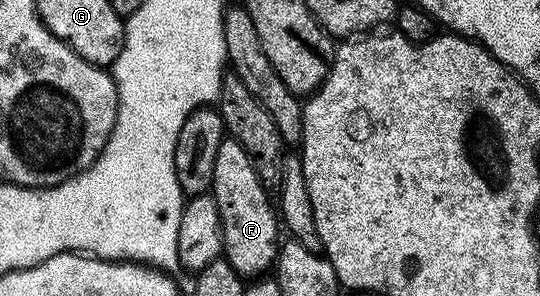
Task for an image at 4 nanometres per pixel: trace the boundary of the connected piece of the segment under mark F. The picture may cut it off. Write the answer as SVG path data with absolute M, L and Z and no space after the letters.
M225 138L222 146L218 146L210 194L216 199L220 215L223 259L228 260L230 266L234 266L234 270L244 278L256 278L267 273L264 271L275 265L282 228L273 201L272 204L268 201L269 189L258 178L250 162L250 154L246 154L237 140Z

